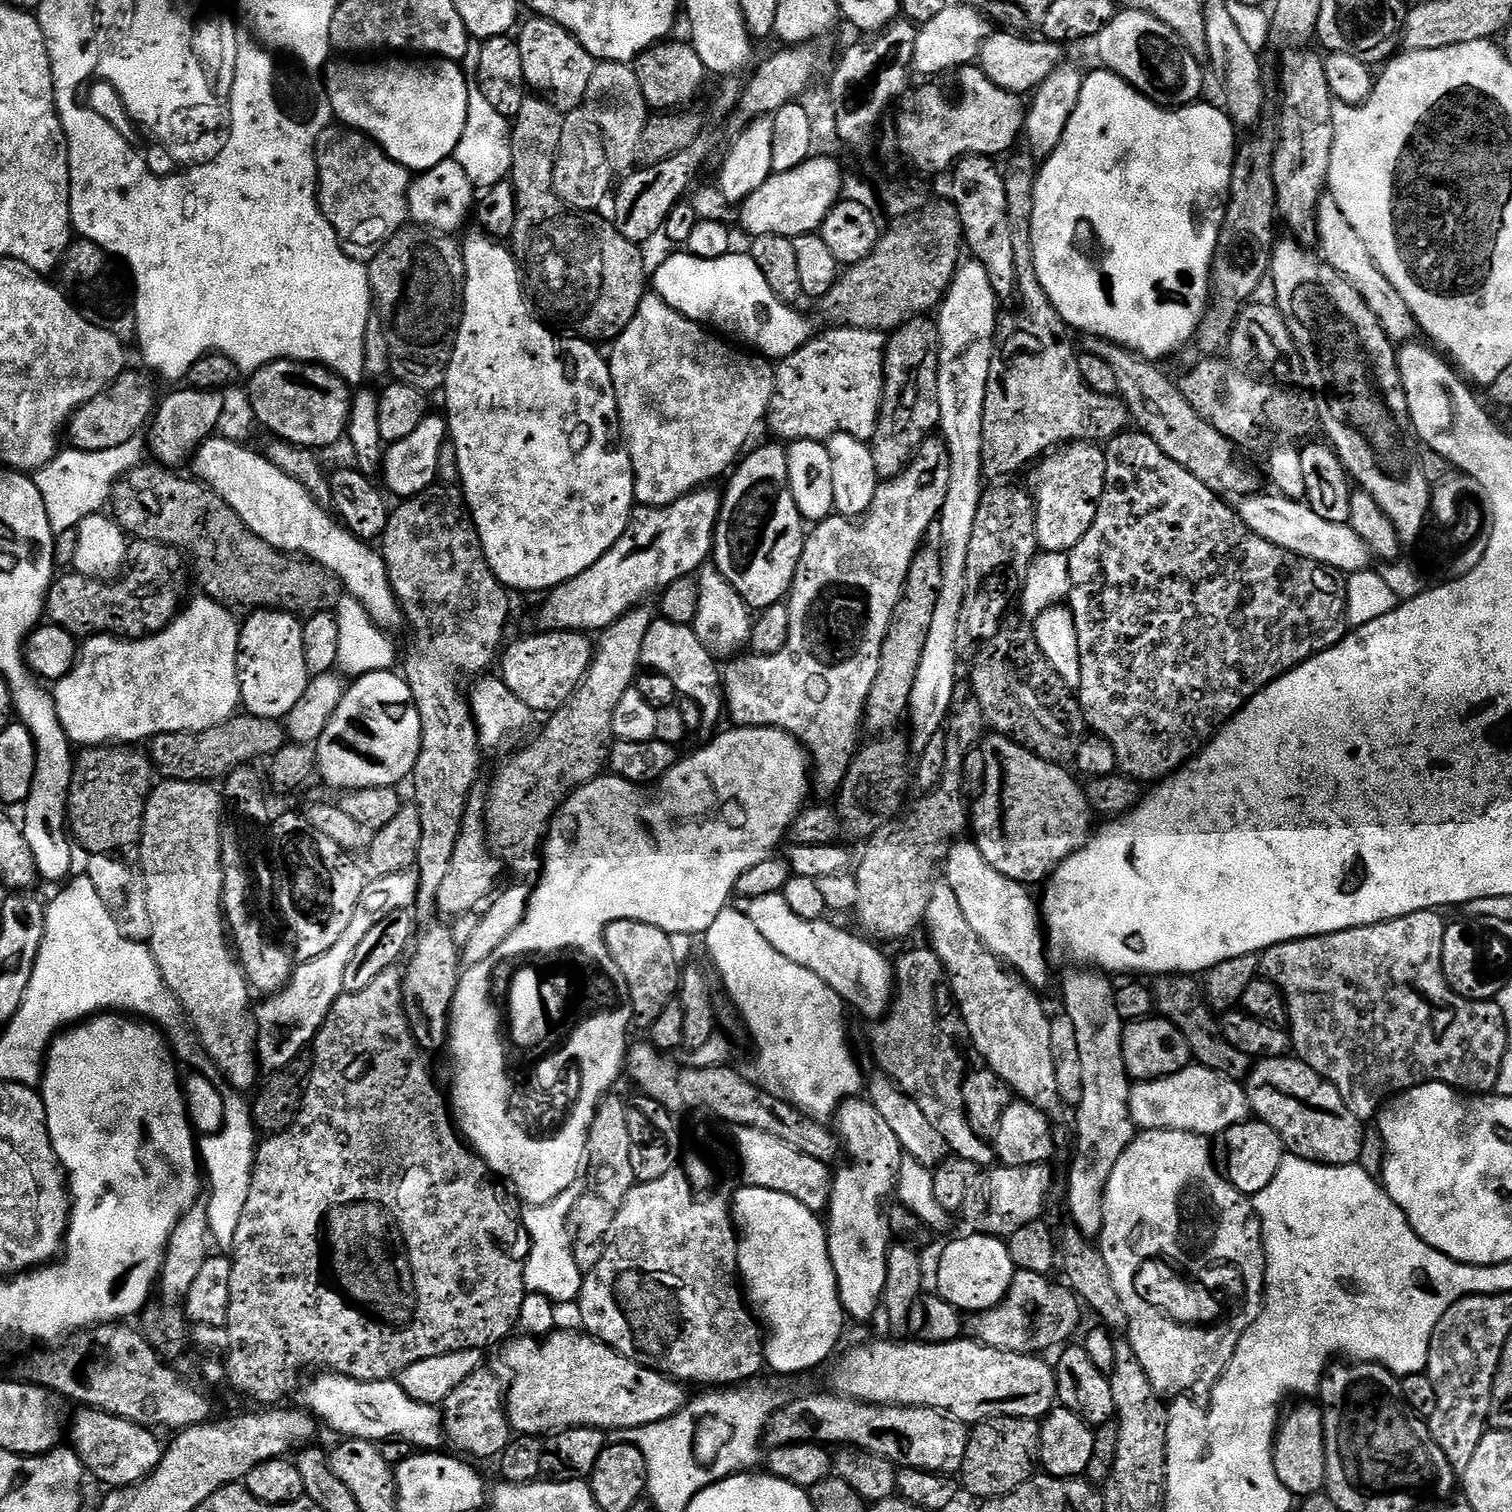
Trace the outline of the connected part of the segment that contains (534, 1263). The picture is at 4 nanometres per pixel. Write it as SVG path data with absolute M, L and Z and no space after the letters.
M581 1179L568 1184L555 1199L547 1204L525 1207L520 1219L529 1238L531 1250L524 1263L524 1286L528 1292L540 1293L553 1303L577 1301L583 1284L584 1273L572 1255L572 1240L568 1236L569 1212L578 1198L585 1195L586 1186Z

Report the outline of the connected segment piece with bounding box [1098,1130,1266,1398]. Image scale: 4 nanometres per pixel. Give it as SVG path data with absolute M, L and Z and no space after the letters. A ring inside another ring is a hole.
M1174 1130L1141 1131L1136 1139L1126 1146L1126 1150L1114 1162L1114 1170L1110 1170L1108 1185L1104 1191L1102 1206L1102 1230L1098 1237L1098 1247L1102 1258L1106 1258L1106 1266L1110 1270L1110 1278L1114 1282L1114 1291L1118 1294L1123 1323L1128 1323L1126 1339L1138 1354L1138 1362L1142 1362L1142 1370L1146 1370L1146 1378L1150 1378L1150 1386L1160 1397L1180 1396L1183 1392L1192 1392L1195 1388L1207 1389L1219 1382L1226 1370L1230 1358L1234 1358L1234 1350L1242 1338L1242 1334L1260 1316L1264 1298L1264 1279L1266 1278L1266 1254L1264 1253L1264 1235L1260 1229L1260 1219L1256 1216L1253 1201L1243 1196L1225 1178L1223 1171L1214 1163L1214 1148L1205 1137L1193 1132L1175 1132ZM1140 1228L1154 1230L1158 1246L1172 1254L1162 1254L1160 1260L1179 1266L1183 1260L1196 1260L1196 1252L1200 1252L1200 1260L1208 1256L1208 1260L1216 1260L1216 1256L1228 1256L1228 1260L1236 1260L1244 1272L1248 1272L1248 1289L1242 1297L1244 1313L1236 1316L1232 1324L1225 1328L1219 1326L1193 1326L1179 1324L1169 1316L1160 1312L1154 1305L1148 1305L1139 1297L1136 1289L1136 1275L1139 1268L1148 1261L1142 1256L1134 1256L1134 1230Z

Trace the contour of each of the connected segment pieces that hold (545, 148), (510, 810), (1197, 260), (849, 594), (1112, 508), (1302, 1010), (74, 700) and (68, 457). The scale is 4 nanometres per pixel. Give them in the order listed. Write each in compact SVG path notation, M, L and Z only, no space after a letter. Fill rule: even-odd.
M528 94L512 124L510 183L516 192L516 221L510 237L510 248L520 265L527 299L549 325L557 329L565 328L560 330L589 342L615 342L626 330L626 326L630 326L634 314L638 314L642 298L649 291L650 268L644 265L641 245L630 242L630 238L622 238L611 219L603 220L596 212L570 210L558 198L554 190L554 166L562 146L564 117L565 113L556 109L548 100Z
M637 606L599 633L592 665L574 694L545 719L548 721L533 744L526 745L513 760L505 762L504 769L492 780L492 789L487 789L484 823L490 851L505 869L513 868L520 875L517 877L528 878L524 876L541 871L548 827L560 805L605 771L614 743L614 709L622 694L636 683L642 668L642 641L653 619L654 612L648 606Z
M1107 70L1100 72L1088 72L1084 77L1082 94L1078 94L1078 106L1074 106L1074 114L1070 114L1070 122L1066 122L1066 130L1062 134L1062 142L1047 156L1039 165L1038 175L1036 177L1036 189L1032 197L1034 198L1034 210L1032 211L1032 237L1034 238L1034 266L1038 270L1038 282L1042 282L1042 290L1050 298L1050 302L1058 310L1058 314L1063 318L1069 329L1080 331L1080 334L1089 336L1100 336L1104 340L1109 340L1114 344L1120 344L1124 348L1129 348L1131 352L1137 352L1139 356L1153 362L1163 361L1163 356L1172 356L1181 351L1185 346L1191 344L1192 337L1196 335L1196 330L1204 320L1204 314L1208 310L1210 303L1210 281L1212 279L1212 259L1218 246L1218 234L1222 226L1224 217L1224 206L1228 203L1228 187L1230 186L1230 174L1232 173L1232 163L1236 157L1238 139L1236 140L1237 125L1233 124L1232 119L1228 117L1227 111L1223 107L1215 108L1212 104L1197 102L1187 104L1185 108L1160 108L1150 98L1143 96L1138 90L1134 90L1122 78L1118 78L1114 73Z
M929 436L921 443L916 455L908 464L907 470L901 476L896 476L893 480L877 483L874 502L870 502L862 522L857 522L855 519L839 514L833 514L819 521L813 527L816 529L813 532L811 529L807 533L804 549L802 550L802 558L798 562L798 570L792 583L792 590L786 597L786 603L790 610L790 638L786 638L786 646L782 646L782 650L778 650L778 654L773 656L747 654L748 656L742 657L743 655L741 655L739 658L729 659L723 665L722 683L724 685L727 719L732 719L731 723L733 725L742 728L781 728L782 731L790 733L795 740L799 740L810 757L810 764L814 769L814 788L815 791L817 788L824 795L821 797L832 798L839 793L840 783L846 778L848 768L852 764L852 757L861 743L860 732L862 733L864 722L864 707L870 698L870 686L874 686L874 678L878 678L878 662L882 658L882 646L892 621L892 611L898 602L901 590L904 588L912 561L916 559L916 553L920 551L925 543L924 535L927 534L928 527L931 524L933 527L937 523L942 506L946 502L946 490L949 482L950 458L948 457L947 445L941 437Z
M1125 430L1104 448L1106 458L1106 482L1098 506L1098 514L1086 530L1082 542L1069 555L1070 590L1066 599L1072 609L1074 626L1078 630L1080 651L1080 686L1078 699L1084 711L1085 725L1095 735L1101 736L1114 750L1117 769L1125 776L1141 782L1159 782L1172 775L1201 752L1209 739L1216 735L1248 699L1257 696L1270 682L1298 667L1322 650L1334 646L1348 635L1348 597L1341 577L1331 568L1302 558L1285 548L1266 542L1244 525L1239 511L1217 496L1210 486L1198 482L1186 466L1178 466L1170 454L1162 454L1162 446L1139 430Z
M1436 910L1406 914L1402 918L1383 920L1381 924L1367 924L1361 928L1342 930L1325 936L1307 936L1301 940L1291 940L1275 944L1267 948L1260 956L1260 971L1263 979L1274 982L1278 990L1286 998L1288 1007L1288 1028L1292 1037L1295 1055L1326 1078L1342 1094L1342 1102L1350 1106L1350 1114L1354 1114L1362 1122L1375 1117L1382 1105L1400 1093L1417 1088L1419 1084L1448 1084L1465 1094L1488 1094L1493 1091L1502 1070L1502 1058L1506 1054L1506 1046L1510 1043L1510 1030L1504 1021L1499 1003L1490 1000L1468 1000L1458 995L1448 984L1442 966L1442 942L1446 920Z
M203 594L197 596L197 600L192 600L189 604L185 603L182 611L162 631L143 636L141 640L122 640L118 636L106 635L89 636L79 645L76 664L54 684L58 722L73 745L108 746L113 742L119 742L124 746L136 746L139 745L139 740L148 742L151 741L153 736L166 734L167 732L210 730L210 726L218 726L229 720L231 716L237 715L238 709L241 707L238 670L236 669L241 625L238 623L237 617L229 612L227 608L222 607L217 600L211 600L209 596Z
M143 435L135 436L134 438L130 438L130 442L126 442L122 446L114 446L110 450L98 450L97 452L83 452L82 450L78 450L77 448L69 447L67 449L68 452L64 452L65 450L57 451L56 457L50 461L49 464L46 466L42 466L41 468L36 469L34 473L34 479L36 485L38 486L38 490L42 494L42 502L46 506L46 518L50 518L50 526L52 527L53 533L59 532L71 532L75 528L77 528L87 516L91 516L93 514L99 513L101 511L100 508L109 503L112 498L112 487L116 484L117 480L121 480L126 473L128 473L132 468L139 468L142 461L145 459L146 456L146 440Z

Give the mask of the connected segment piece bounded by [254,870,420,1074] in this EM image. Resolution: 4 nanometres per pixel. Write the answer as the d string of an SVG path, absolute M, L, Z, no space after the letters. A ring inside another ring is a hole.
M415 871L395 872L385 876L369 879L360 896L360 904L356 907L350 926L346 926L342 938L330 946L318 958L297 963L288 979L288 985L281 992L269 995L254 1008L256 1022L256 1059L265 1073L271 1074L283 1068L295 1065L296 1060L315 1041L317 1032L326 1022L336 999L344 992L346 978L346 962L350 962L350 954L354 954L354 946L362 942L368 927L376 923L385 914L402 912L411 909L416 903L420 878Z

